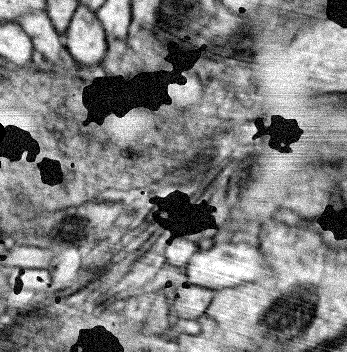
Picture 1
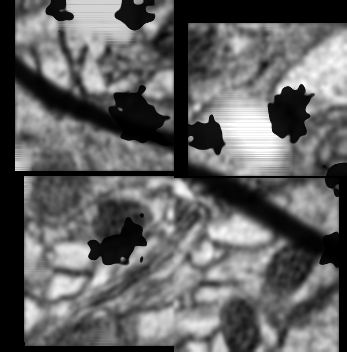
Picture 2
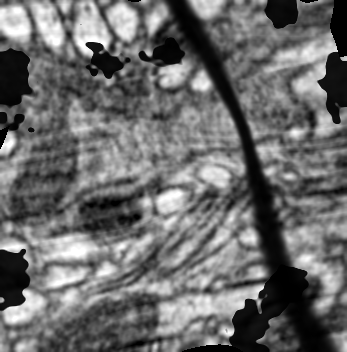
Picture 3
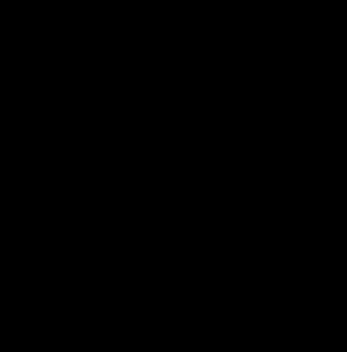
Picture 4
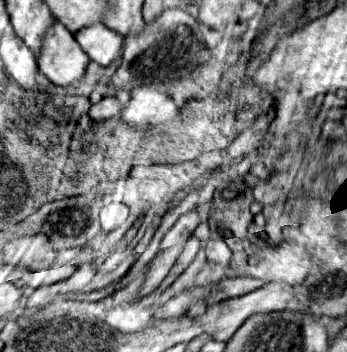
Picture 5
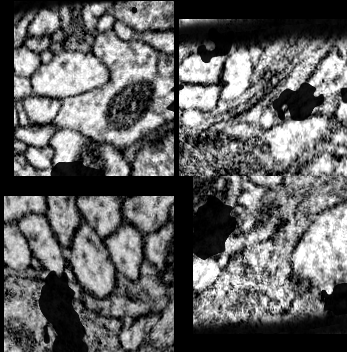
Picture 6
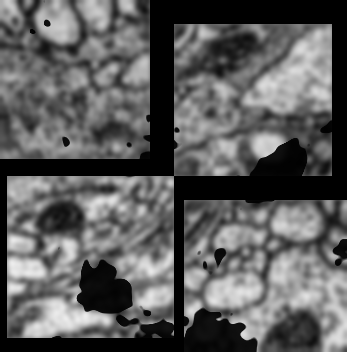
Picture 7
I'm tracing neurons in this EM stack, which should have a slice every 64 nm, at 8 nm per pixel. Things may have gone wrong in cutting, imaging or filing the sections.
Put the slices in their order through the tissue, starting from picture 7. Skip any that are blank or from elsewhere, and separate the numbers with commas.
7, 1, 6, 2, 3, 5

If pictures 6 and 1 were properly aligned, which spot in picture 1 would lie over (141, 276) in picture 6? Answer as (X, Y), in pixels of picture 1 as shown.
(130, 37)

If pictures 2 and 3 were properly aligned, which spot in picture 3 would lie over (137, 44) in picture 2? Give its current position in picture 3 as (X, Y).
(140, 39)

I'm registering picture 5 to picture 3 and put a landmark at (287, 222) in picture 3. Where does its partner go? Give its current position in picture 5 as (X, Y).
(259, 220)

